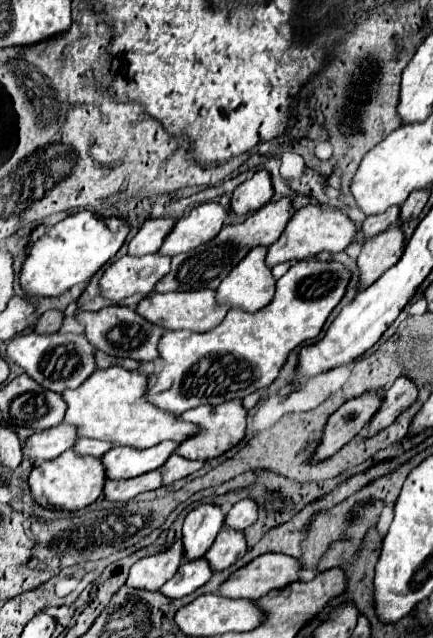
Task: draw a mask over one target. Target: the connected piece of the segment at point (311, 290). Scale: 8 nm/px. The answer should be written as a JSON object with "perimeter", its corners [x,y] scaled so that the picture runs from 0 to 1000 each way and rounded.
{"perimeter":[[[727,404],[691,408],[691,411],[677,411],[667,426],[640,439],[635,467],[598,489],[561,492],[557,486],[538,483],[524,489],[524,495],[501,514],[469,524],[436,520],[436,517],[381,520],[376,530],[367,530],[367,542],[363,542],[367,561],[376,564],[376,580],[358,586],[358,599],[339,614],[339,627],[353,636],[376,639],[395,649],[423,649],[427,643],[455,639],[464,633],[501,636],[501,633],[515,633],[520,627],[561,624],[580,614],[617,608],[640,592],[644,577],[654,574],[663,555],[695,536],[723,533],[741,520],[755,495],[792,467],[806,436],[811,436],[806,423],[783,411],[764,411],[764,408],[737,411]]]}

